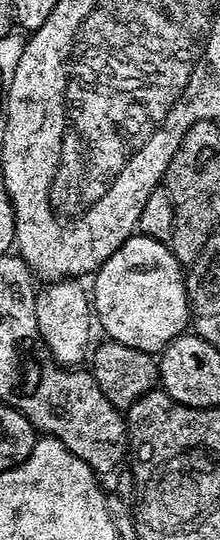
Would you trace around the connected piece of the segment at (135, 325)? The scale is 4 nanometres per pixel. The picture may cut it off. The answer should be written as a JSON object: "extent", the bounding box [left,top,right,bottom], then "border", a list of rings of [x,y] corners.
{"extent":[91,234,191,354],"border":[[[134,234],[126,240],[123,246],[119,246],[119,250],[115,250],[115,254],[111,254],[111,258],[107,258],[107,262],[103,262],[103,266],[97,269],[92,280],[91,307],[94,313],[99,317],[99,324],[101,320],[101,328],[106,332],[104,335],[117,344],[122,344],[128,348],[136,348],[138,352],[160,354],[165,351],[165,347],[172,342],[176,336],[182,335],[182,333],[190,327],[191,313],[189,310],[189,295],[185,292],[185,276],[183,275],[183,268],[182,265],[177,263],[176,258],[173,256],[173,249],[168,243],[156,240],[155,238],[147,238],[140,234]]]}

